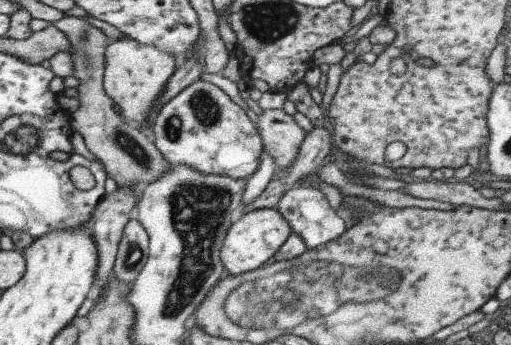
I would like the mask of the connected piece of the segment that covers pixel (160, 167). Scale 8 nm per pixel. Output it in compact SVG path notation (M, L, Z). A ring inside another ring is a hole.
M64 16L62 19L50 23L50 25L56 27L56 30L60 31L65 38L68 39L70 51L72 51L72 53L70 53L72 61L71 76L78 79L76 91L80 104L78 104L76 111L70 114L71 129L80 133L86 149L99 160L105 173L115 181L118 189L128 186L128 188L132 188L136 194L140 194L142 187L150 184L152 180L158 180L158 176L162 176L162 173L165 173L168 165L162 162L162 156L154 147L151 138L148 138L134 123L130 121L124 122L124 120L112 110L112 105L114 105L112 99L104 94L104 88L102 88L103 69L105 66L104 50L110 42L109 39L107 39L106 35L104 35L100 29L92 27L88 21L84 21L81 17L79 19L79 17L75 16Z

